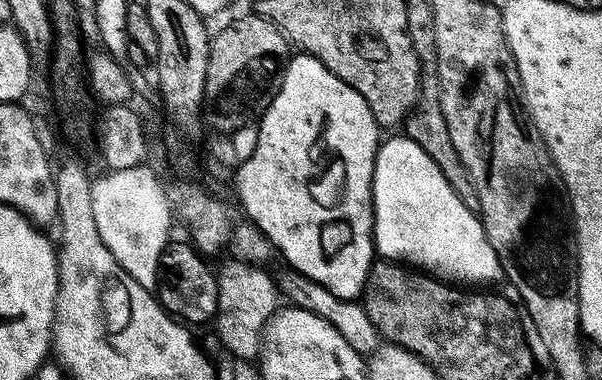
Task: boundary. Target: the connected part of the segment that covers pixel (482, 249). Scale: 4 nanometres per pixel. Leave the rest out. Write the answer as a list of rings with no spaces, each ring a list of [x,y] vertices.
[[[404,134],[382,139],[377,149],[373,167],[373,247],[378,257],[386,256],[389,262],[416,266],[469,286],[489,286],[501,276],[502,257],[491,250],[480,215],[460,201],[436,162]]]

